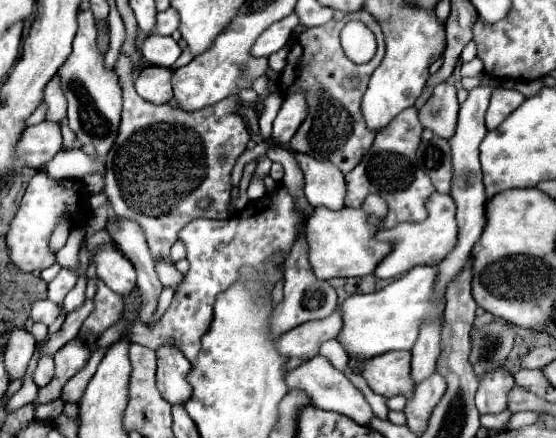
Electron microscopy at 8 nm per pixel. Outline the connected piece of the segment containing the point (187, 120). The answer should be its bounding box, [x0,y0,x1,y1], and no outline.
[104,55,250,261]

